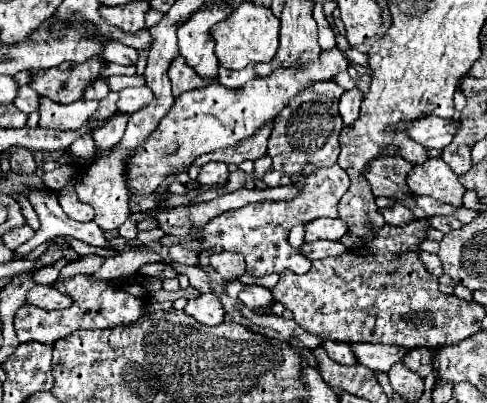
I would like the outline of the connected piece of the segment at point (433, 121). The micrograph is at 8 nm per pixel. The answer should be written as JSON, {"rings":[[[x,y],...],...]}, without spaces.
{"rings":[[[424,116],[418,120],[404,120],[396,128],[386,128],[386,134],[406,132],[414,142],[422,144],[424,148],[442,150],[452,142],[452,136],[458,128],[458,120],[438,118],[438,116]]]}

